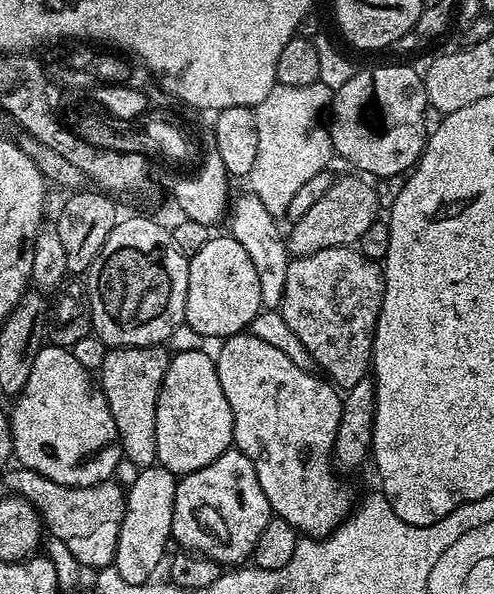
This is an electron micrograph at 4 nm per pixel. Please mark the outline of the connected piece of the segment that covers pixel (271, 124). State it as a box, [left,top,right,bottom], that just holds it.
[246,82,333,217]

